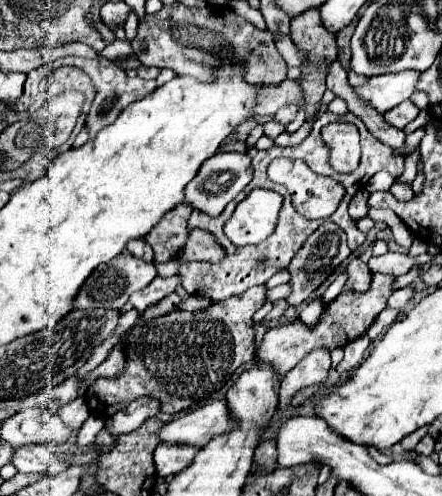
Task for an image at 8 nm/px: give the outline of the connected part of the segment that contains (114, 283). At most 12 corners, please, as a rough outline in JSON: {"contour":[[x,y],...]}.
{"contour":[[123,250],[87,278],[75,308],[119,310],[149,286],[153,262]]}

